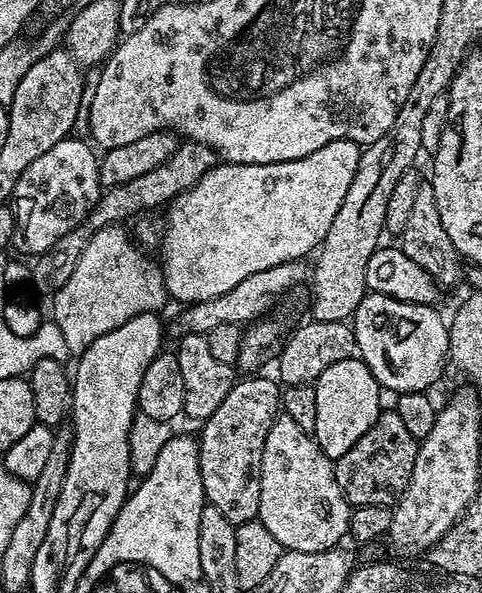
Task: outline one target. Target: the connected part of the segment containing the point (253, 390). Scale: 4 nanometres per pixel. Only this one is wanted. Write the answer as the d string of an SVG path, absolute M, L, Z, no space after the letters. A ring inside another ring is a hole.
M254 376L251 380L239 379L228 390L228 398L220 402L216 414L209 416L201 425L202 436L198 440L198 457L200 458L200 474L204 482L206 503L216 506L224 518L234 525L243 524L255 519L260 506L260 462L264 458L264 442L268 438L268 430L272 430L275 418L280 415L282 388L277 379L269 380L266 376Z

